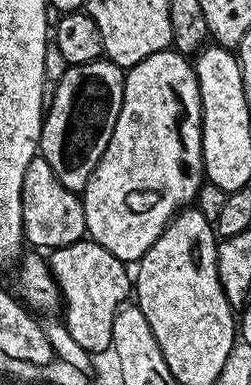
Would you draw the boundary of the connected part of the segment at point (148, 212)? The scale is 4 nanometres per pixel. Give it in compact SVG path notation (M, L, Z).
M175 49L159 51L150 57L146 57L146 61L127 68L124 77L122 109L116 118L114 133L110 137L110 145L106 145L106 149L90 177L90 181L85 185L82 192L87 234L90 236L91 242L102 245L102 249L114 253L114 257L118 257L126 265L135 264L150 249L150 245L154 245L154 241L158 241L158 237L166 229L166 225L173 215L177 214L181 209L187 208L195 200L196 194L200 191L200 184L203 182L205 182L205 177L204 158L202 157L202 105L200 104L200 90L198 89L193 64Z

